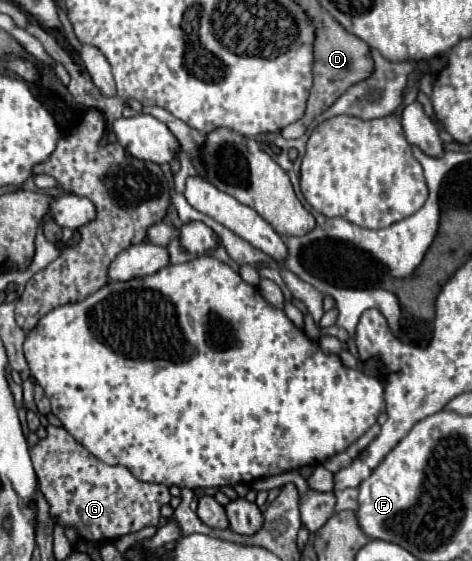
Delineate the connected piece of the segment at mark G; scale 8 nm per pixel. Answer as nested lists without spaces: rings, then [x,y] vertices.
[[[48,425],[46,431],[48,431],[48,437],[40,439],[40,443],[30,451],[30,457],[32,457],[32,465],[40,481],[42,493],[50,503],[50,513],[54,521],[62,523],[64,527],[76,527],[80,537],[84,537],[86,541],[94,541],[94,543],[114,541],[120,535],[134,533],[148,525],[158,525],[158,511],[170,499],[166,485],[138,481],[126,467],[120,467],[120,465],[110,467],[102,463],[62,427]]]

